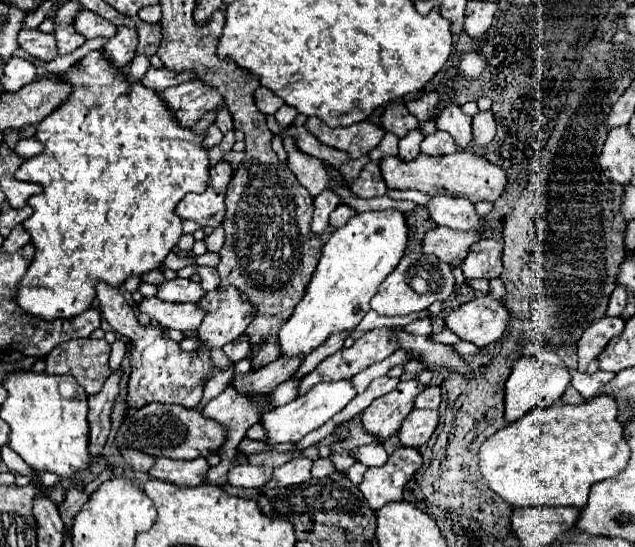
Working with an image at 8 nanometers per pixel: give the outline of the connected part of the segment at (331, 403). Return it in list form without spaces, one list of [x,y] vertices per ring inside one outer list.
[[[323,381],[323,383],[315,385],[307,395],[297,397],[295,401],[281,405],[281,407],[269,411],[267,415],[263,415],[263,419],[261,419],[261,427],[265,429],[263,443],[267,447],[273,447],[273,445],[279,445],[279,443],[299,441],[309,431],[321,427],[325,421],[329,421],[333,415],[337,415],[355,395],[357,393],[355,393],[351,381]]]

